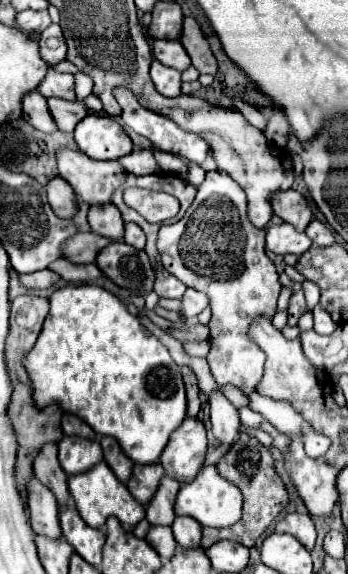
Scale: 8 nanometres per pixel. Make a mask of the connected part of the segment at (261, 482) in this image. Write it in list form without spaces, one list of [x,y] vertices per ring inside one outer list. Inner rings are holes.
[[[241,433],[239,441],[231,445],[231,449],[227,451],[227,455],[217,463],[219,473],[229,479],[231,483],[235,483],[241,493],[243,493],[243,517],[239,523],[225,527],[225,529],[207,529],[203,527],[203,541],[201,545],[207,549],[217,541],[229,539],[229,541],[237,541],[243,543],[245,547],[253,547],[257,537],[265,533],[265,529],[275,521],[275,517],[281,513],[281,509],[285,509],[289,505],[289,493],[281,481],[281,477],[275,473],[275,461],[269,453],[267,447],[263,447],[255,437]]]

